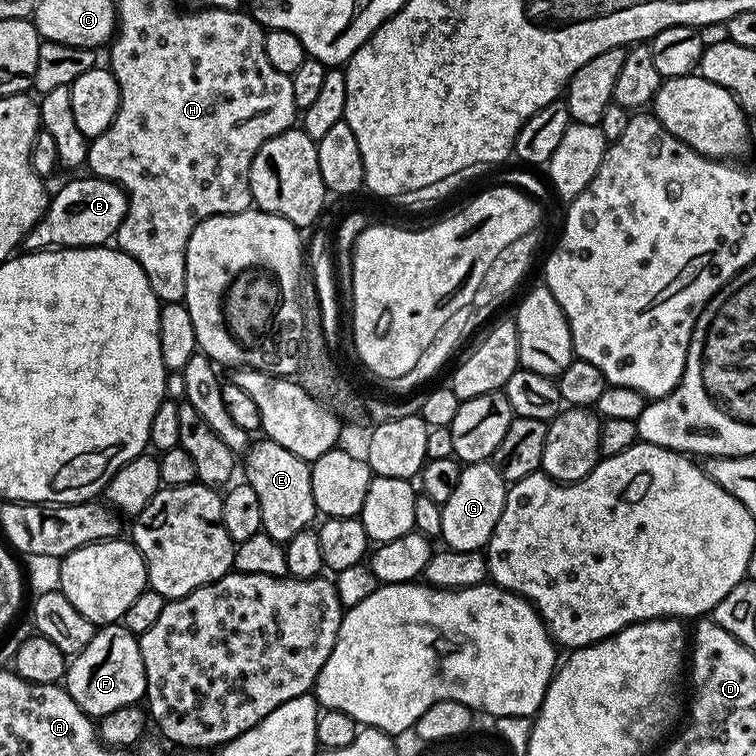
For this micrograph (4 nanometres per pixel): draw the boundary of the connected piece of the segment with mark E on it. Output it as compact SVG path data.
M260 438L257 444L255 441L248 451L243 453L242 476L254 490L254 494L258 494L258 507L262 509L262 530L270 538L287 542L290 538L294 538L294 534L309 527L313 523L312 519L317 519L318 513L312 485L312 465L309 461L298 458L298 454L290 454L290 450L286 450L286 446L278 446L278 442L267 438Z

